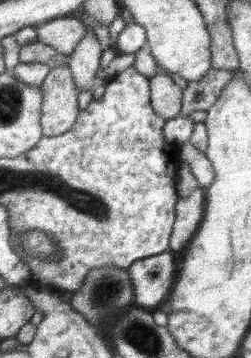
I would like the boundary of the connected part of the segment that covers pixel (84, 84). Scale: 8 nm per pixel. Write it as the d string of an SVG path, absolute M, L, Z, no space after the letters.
M85 30L84 38L68 55L68 65L78 91L93 89L99 80L96 72L101 61L102 46L92 30Z

